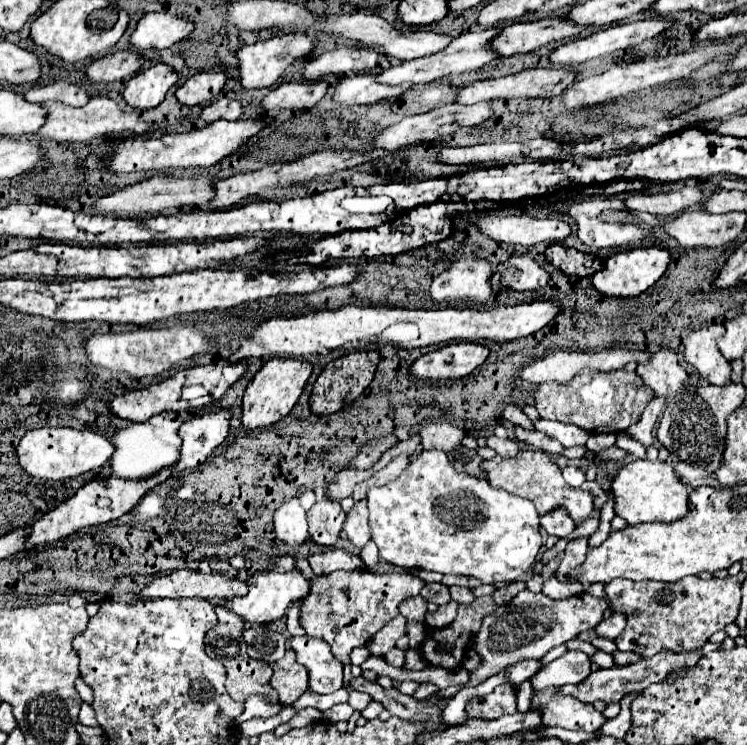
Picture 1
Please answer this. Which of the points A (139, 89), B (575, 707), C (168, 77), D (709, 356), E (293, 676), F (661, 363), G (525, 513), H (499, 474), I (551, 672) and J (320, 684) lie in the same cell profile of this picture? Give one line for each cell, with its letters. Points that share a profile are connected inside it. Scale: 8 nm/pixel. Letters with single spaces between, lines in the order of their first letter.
A C
B
D
E
F
G
H
I
J

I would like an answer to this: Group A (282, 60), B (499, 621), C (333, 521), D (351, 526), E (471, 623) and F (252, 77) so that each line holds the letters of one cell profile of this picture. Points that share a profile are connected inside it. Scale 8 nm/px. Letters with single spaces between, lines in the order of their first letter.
A F
B
C
D
E

